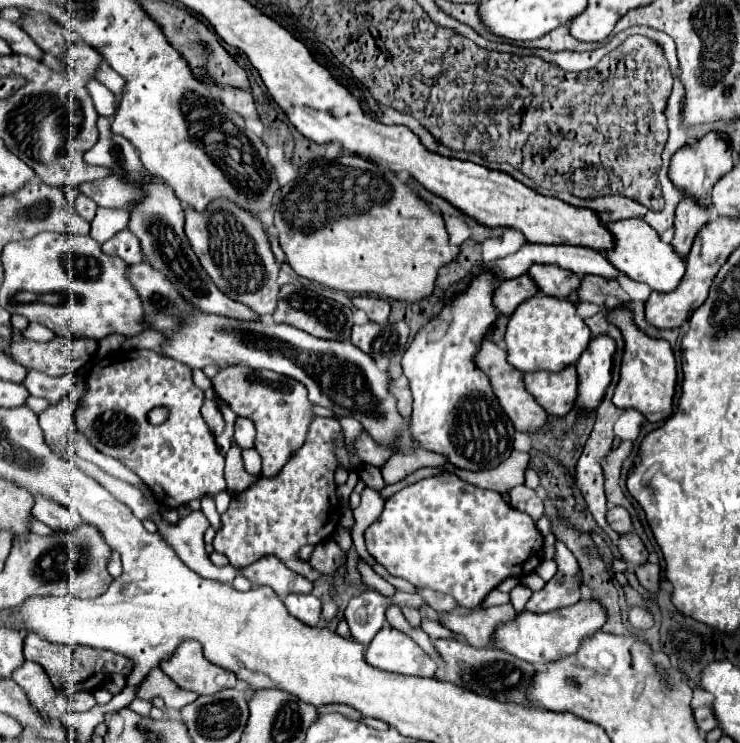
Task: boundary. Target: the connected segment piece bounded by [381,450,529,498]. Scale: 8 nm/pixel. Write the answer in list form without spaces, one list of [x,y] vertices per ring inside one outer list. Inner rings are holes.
[[[511,452],[511,456],[501,462],[497,468],[491,468],[491,470],[481,470],[481,472],[469,472],[469,470],[461,470],[451,464],[445,464],[445,466],[438,467],[425,467],[421,470],[417,470],[415,474],[411,474],[409,478],[393,484],[393,486],[385,486],[381,490],[381,496],[383,498],[389,498],[391,494],[399,492],[401,488],[405,488],[409,482],[417,482],[421,478],[427,478],[427,476],[439,475],[443,472],[448,472],[459,476],[461,480],[467,480],[469,484],[477,484],[481,488],[491,488],[495,492],[507,492],[509,488],[513,486],[519,486],[525,482],[523,478],[523,472],[527,468],[527,462],[529,462],[529,454],[527,452]]]

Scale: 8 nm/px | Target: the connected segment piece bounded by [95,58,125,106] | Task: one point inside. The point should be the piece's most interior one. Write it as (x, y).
(105, 75)

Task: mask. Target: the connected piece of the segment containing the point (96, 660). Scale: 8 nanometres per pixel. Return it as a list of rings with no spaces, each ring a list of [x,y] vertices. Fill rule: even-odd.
[[[37,634],[25,638],[25,648],[23,654],[27,660],[33,660],[45,668],[45,672],[51,678],[51,684],[61,692],[61,694],[73,694],[77,690],[93,690],[103,684],[103,678],[111,672],[121,672],[129,674],[131,672],[131,662],[125,656],[119,656],[115,652],[99,650],[99,648],[89,648],[89,646],[61,646],[61,644],[51,644]],[[93,676],[93,682],[85,682],[87,678]]]

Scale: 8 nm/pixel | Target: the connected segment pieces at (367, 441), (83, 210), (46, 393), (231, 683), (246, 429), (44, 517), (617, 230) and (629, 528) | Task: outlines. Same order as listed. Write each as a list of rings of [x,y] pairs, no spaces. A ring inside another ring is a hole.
[[[363,432],[363,434],[359,436],[359,440],[355,442],[355,448],[357,448],[359,458],[361,458],[365,464],[373,464],[373,466],[377,466],[377,468],[381,468],[381,466],[389,460],[389,456],[391,456],[391,452],[385,450],[385,448],[379,448],[379,446],[371,440],[371,436],[369,436],[367,432]]]
[[[79,194],[79,198],[77,198],[75,206],[77,206],[77,212],[79,212],[83,218],[93,218],[93,216],[95,216],[97,204],[93,204],[93,200],[89,200],[87,196]]]
[[[27,372],[23,386],[29,390],[31,396],[41,396],[51,404],[57,404],[69,390],[73,382],[61,382],[61,378],[45,376],[45,372]]]
[[[183,640],[177,652],[159,666],[169,678],[173,678],[181,688],[195,694],[217,694],[223,688],[235,688],[235,674],[211,664],[195,640]]]
[[[237,418],[235,420],[235,440],[241,448],[251,448],[253,446],[253,438],[255,438],[255,426],[251,420],[247,418]]]
[[[35,496],[35,504],[31,508],[31,514],[45,522],[53,530],[69,530],[75,532],[77,526],[81,524],[81,516],[73,510],[61,508],[55,500],[49,500],[49,496]]]
[[[633,218],[633,220],[609,222],[607,228],[615,236],[617,244],[613,250],[605,252],[605,256],[619,272],[623,272],[625,276],[629,276],[635,282],[649,284],[657,292],[671,292],[679,286],[679,282],[685,276],[685,258],[679,252],[675,252],[675,248],[671,248],[671,244],[663,242],[661,236],[653,228],[649,228],[649,224]]]
[[[609,508],[607,520],[609,520],[611,528],[613,528],[617,534],[633,532],[633,522],[631,522],[631,516],[629,516],[629,512],[627,512],[625,508]]]

